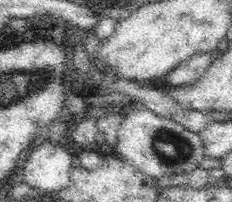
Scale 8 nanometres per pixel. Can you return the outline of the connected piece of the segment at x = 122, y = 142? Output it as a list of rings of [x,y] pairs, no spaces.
[[[142,104],[124,116],[112,152],[131,161],[135,167],[153,177],[191,171],[204,159],[196,132],[187,129],[177,120],[157,115]]]

